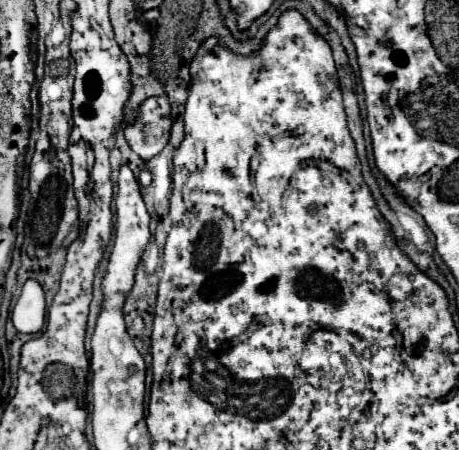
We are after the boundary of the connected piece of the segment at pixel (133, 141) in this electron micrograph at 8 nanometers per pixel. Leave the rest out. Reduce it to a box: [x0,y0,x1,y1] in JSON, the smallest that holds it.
[124,96,170,162]

